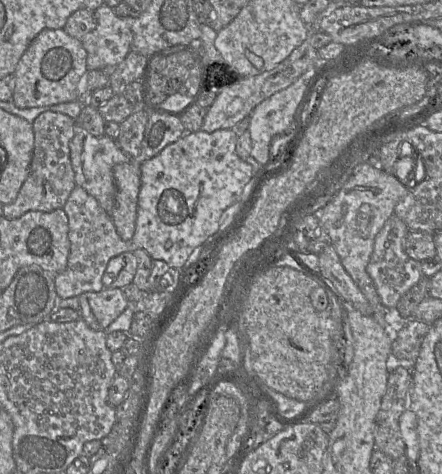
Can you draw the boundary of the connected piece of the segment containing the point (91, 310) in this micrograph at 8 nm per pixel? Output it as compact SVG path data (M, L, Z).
M104 288L100 292L86 292L78 299L81 318L95 331L105 331L130 306L120 288Z

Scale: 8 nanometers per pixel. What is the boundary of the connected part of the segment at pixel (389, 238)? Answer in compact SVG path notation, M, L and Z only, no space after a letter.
M393 214L377 234L374 250L367 265L367 273L372 278L381 302L386 308L396 307L400 298L424 276L420 267L421 262L405 253L404 239L408 232L407 225Z

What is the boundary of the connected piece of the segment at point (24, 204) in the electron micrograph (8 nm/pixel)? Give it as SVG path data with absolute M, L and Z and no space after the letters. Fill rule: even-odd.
M45 111L34 120L34 152L30 172L16 200L3 205L5 218L17 219L29 211L52 212L64 209L72 190L77 185L70 159L70 141L75 134L75 123L71 117L53 111Z

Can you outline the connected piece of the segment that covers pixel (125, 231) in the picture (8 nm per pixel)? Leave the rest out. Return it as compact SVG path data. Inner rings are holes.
M131 159L113 167L117 189L111 218L119 236L131 242L136 228L138 195L141 188L141 162Z

